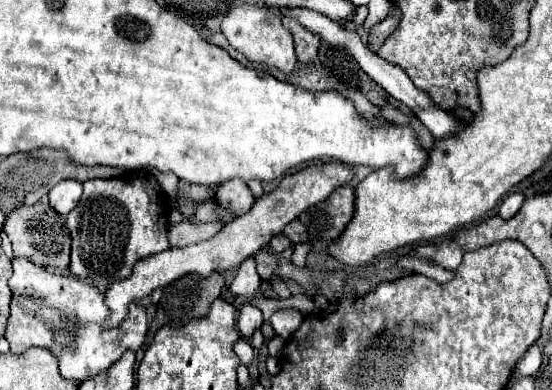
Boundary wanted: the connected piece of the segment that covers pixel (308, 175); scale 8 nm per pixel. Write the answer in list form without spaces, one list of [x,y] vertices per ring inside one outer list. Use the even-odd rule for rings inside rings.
[[[314,163],[298,173],[286,175],[280,179],[278,187],[272,193],[264,193],[256,203],[252,205],[250,213],[244,213],[242,217],[236,217],[228,225],[222,227],[220,233],[216,233],[212,239],[198,241],[186,247],[170,247],[162,253],[156,253],[154,257],[146,257],[146,261],[138,261],[128,279],[114,283],[106,291],[106,305],[110,307],[110,317],[106,321],[106,329],[110,325],[118,325],[126,313],[128,313],[128,303],[134,299],[142,299],[144,295],[150,295],[158,287],[166,287],[170,281],[186,275],[186,273],[198,273],[202,277],[208,277],[214,271],[226,271],[232,267],[238,267],[242,261],[252,257],[256,251],[266,247],[270,239],[298,217],[298,213],[306,211],[308,207],[316,205],[318,201],[326,201],[330,193],[340,187],[350,183],[354,177],[354,167],[342,165],[342,163]]]

